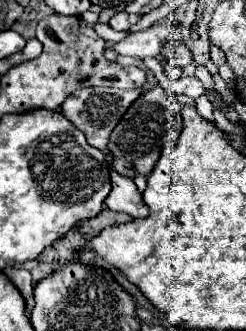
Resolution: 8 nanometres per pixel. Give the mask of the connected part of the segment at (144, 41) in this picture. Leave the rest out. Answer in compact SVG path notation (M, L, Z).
M160 23L160 25L152 25L144 31L130 33L124 41L114 43L112 49L120 55L130 55L130 57L138 57L138 59L158 57L158 55L162 55L162 49L168 43L168 39L170 39L170 27L166 23Z

